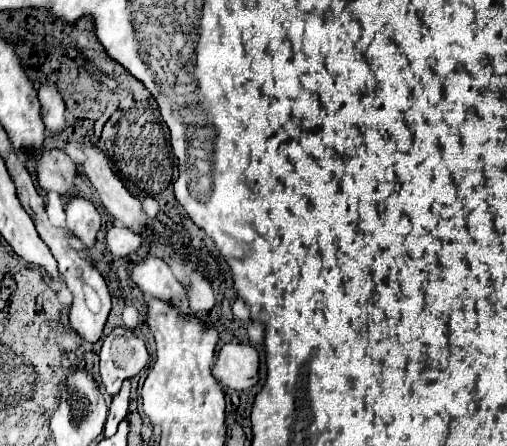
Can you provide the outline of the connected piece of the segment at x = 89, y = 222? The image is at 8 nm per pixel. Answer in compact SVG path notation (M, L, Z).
M70 196L66 202L68 228L78 236L86 248L96 244L96 232L100 230L100 214L88 198Z

